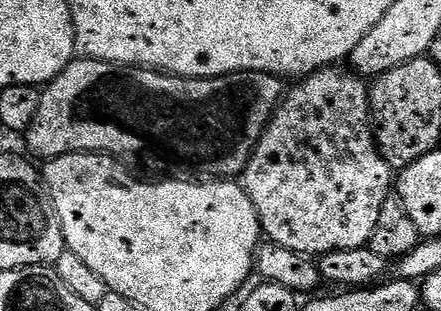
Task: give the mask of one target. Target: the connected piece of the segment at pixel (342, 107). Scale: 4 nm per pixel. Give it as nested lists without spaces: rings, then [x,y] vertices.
[[[332,66],[304,75],[296,83],[300,84],[292,92],[290,89],[284,95],[279,107],[275,109],[275,115],[271,117],[266,130],[263,131],[259,145],[253,150],[251,161],[247,163],[241,176],[241,180],[244,180],[242,183],[247,190],[247,196],[259,212],[259,226],[262,235],[268,241],[276,243],[277,246],[310,258],[323,257],[327,252],[368,247],[373,238],[373,230],[377,230],[377,218],[381,218],[381,206],[385,206],[388,196],[392,195],[393,192],[393,170],[387,165],[383,155],[379,153],[379,144],[375,141],[375,126],[371,118],[371,93],[368,81],[352,74],[346,67],[344,68],[343,66]]]

